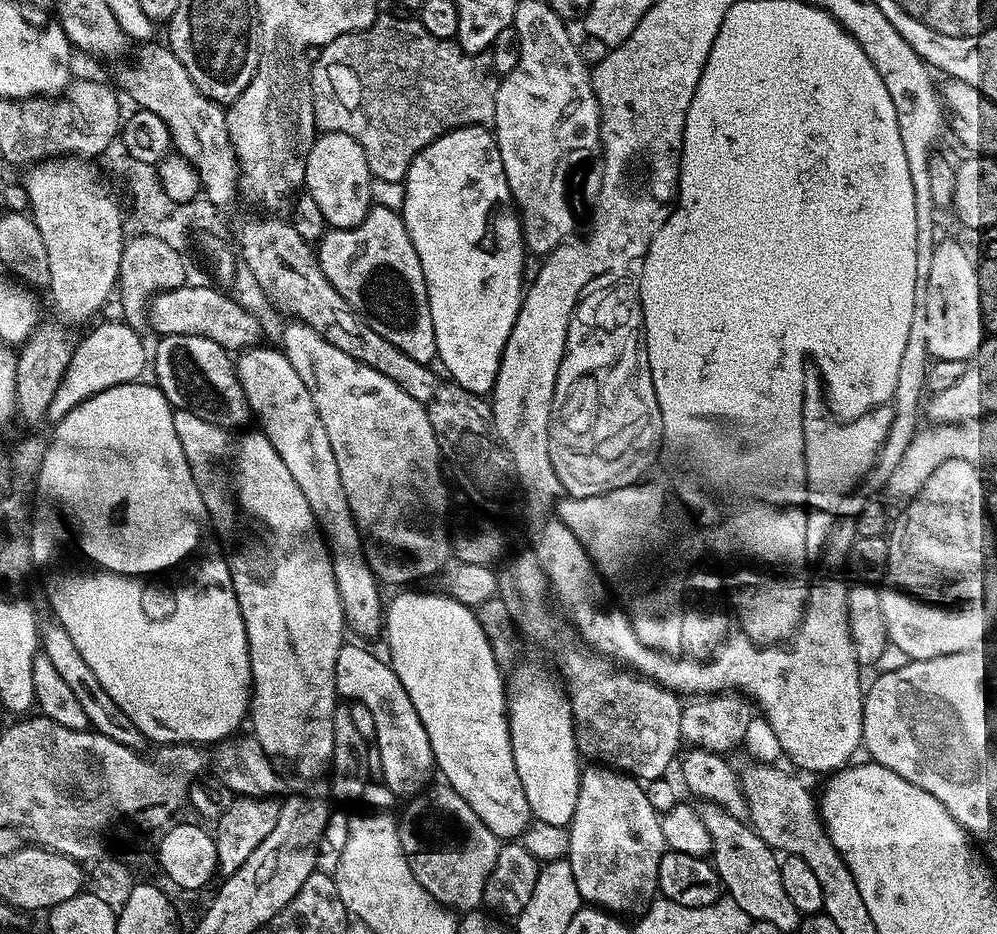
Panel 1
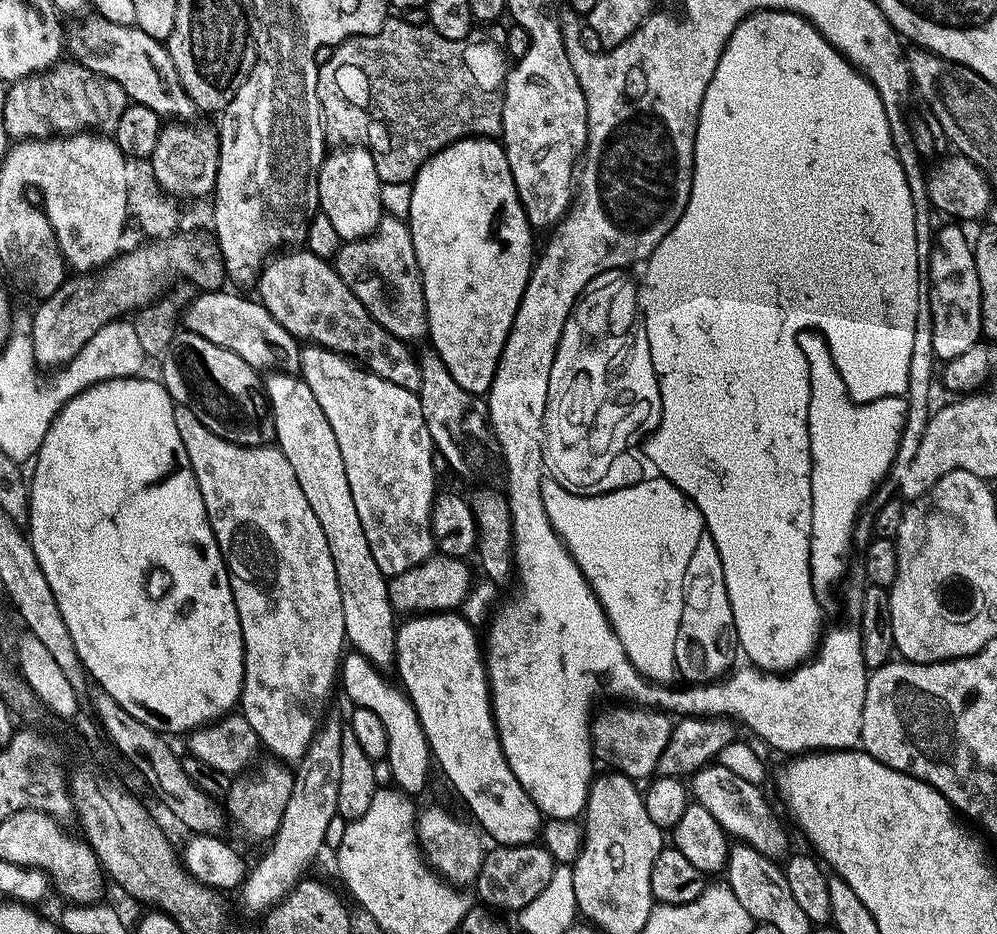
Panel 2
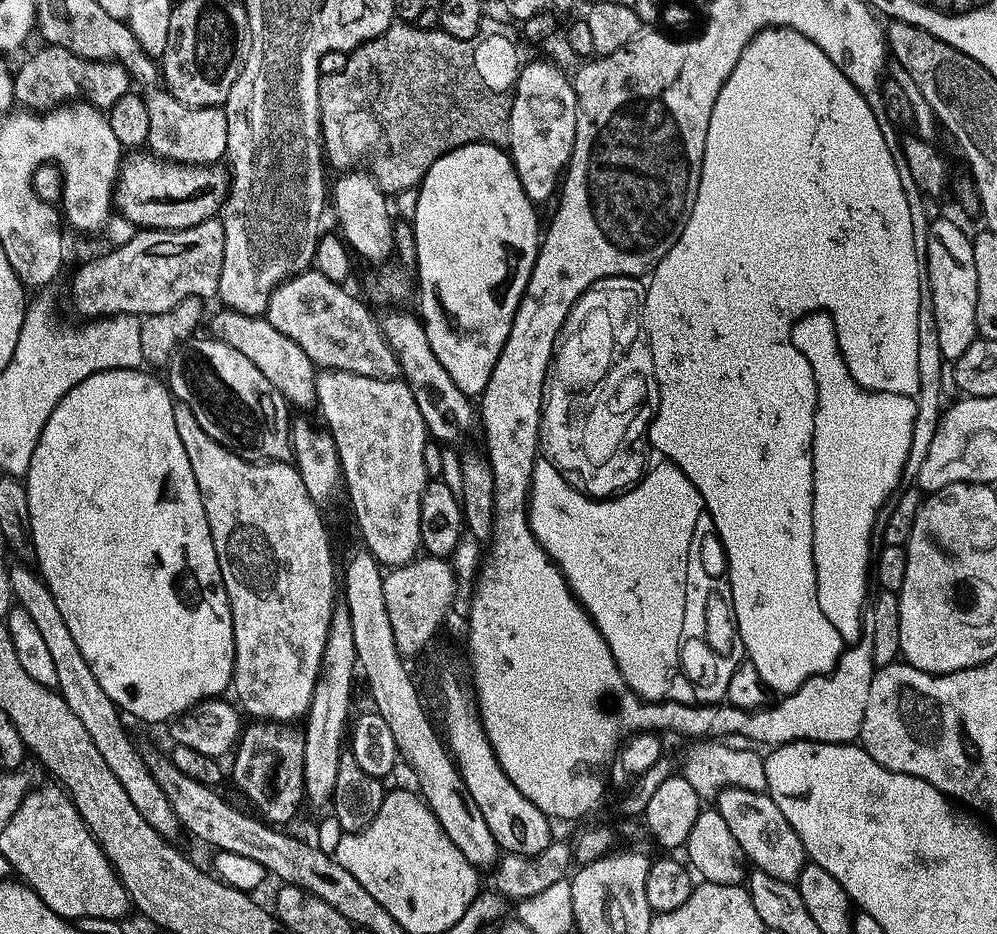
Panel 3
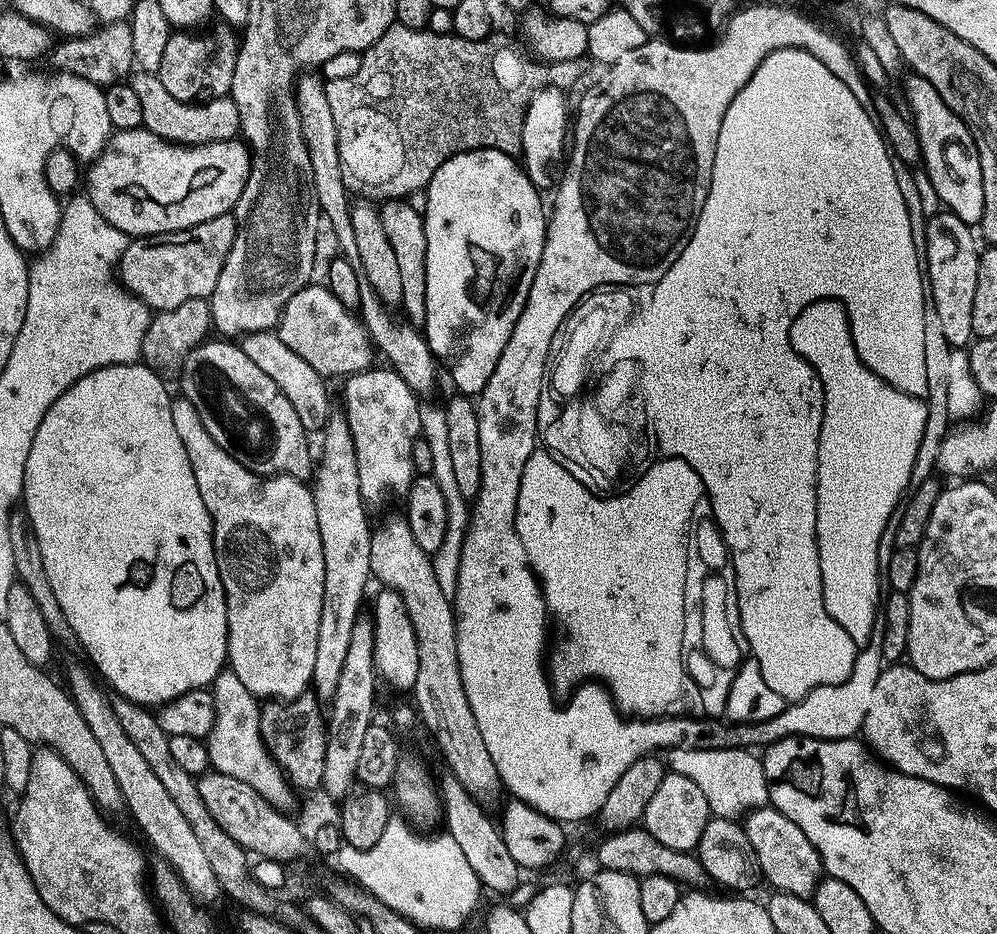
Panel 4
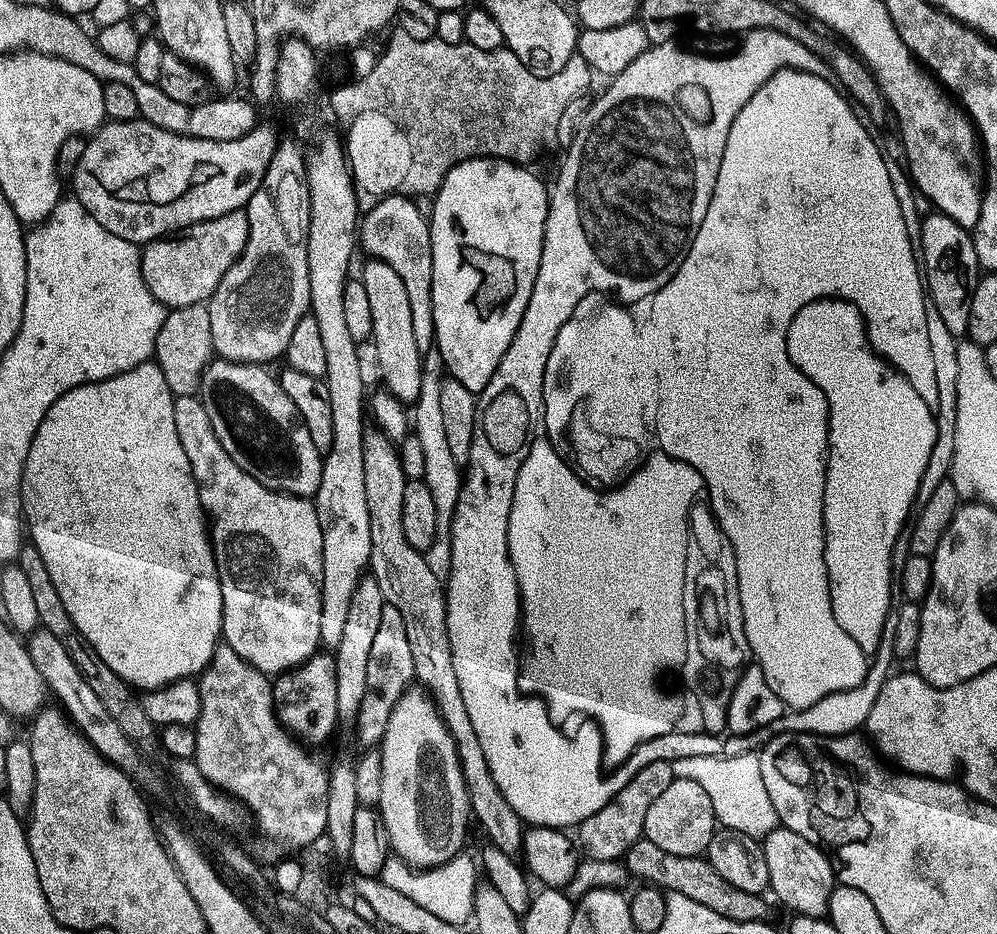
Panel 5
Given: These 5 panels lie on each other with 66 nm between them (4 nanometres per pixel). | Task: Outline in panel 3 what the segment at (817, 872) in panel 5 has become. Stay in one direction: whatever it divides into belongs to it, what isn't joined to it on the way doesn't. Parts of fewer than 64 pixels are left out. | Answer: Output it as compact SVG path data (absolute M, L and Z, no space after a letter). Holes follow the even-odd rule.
M725 787L724 793L714 803L715 810L726 820L726 825L738 840L744 855L752 864L756 863L755 867L759 871L783 884L799 881L800 871L806 867L806 853L800 835L794 826L790 826L786 814L778 810L771 796L763 791L751 792L750 788Z

